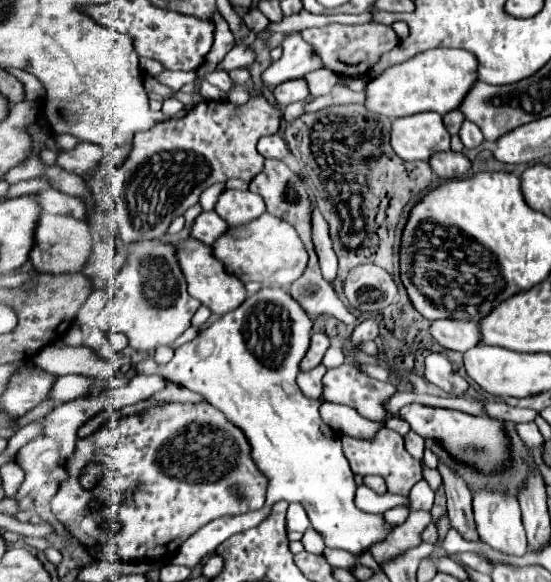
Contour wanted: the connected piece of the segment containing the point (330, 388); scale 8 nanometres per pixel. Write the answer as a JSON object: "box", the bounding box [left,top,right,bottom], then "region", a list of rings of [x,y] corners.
{"box":[322,365,396,423],"region":[[[340,365],[336,369],[328,369],[324,375],[324,393],[322,393],[322,401],[330,401],[330,403],[340,403],[340,405],[348,405],[354,407],[362,417],[370,419],[370,421],[380,421],[384,423],[390,415],[390,411],[386,409],[386,401],[396,393],[396,387],[390,381],[378,381],[372,379],[368,375],[364,375],[362,371],[358,371],[356,365]]]}

